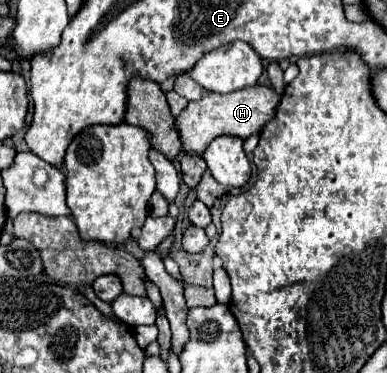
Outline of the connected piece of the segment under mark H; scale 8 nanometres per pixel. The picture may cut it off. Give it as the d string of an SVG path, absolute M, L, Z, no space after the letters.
M263 85L239 89L229 95L219 93L205 93L199 101L189 103L181 115L175 119L179 139L181 139L181 153L203 153L207 145L219 135L235 135L239 139L247 139L253 133L259 133L271 117L275 117L275 109L281 97Z

